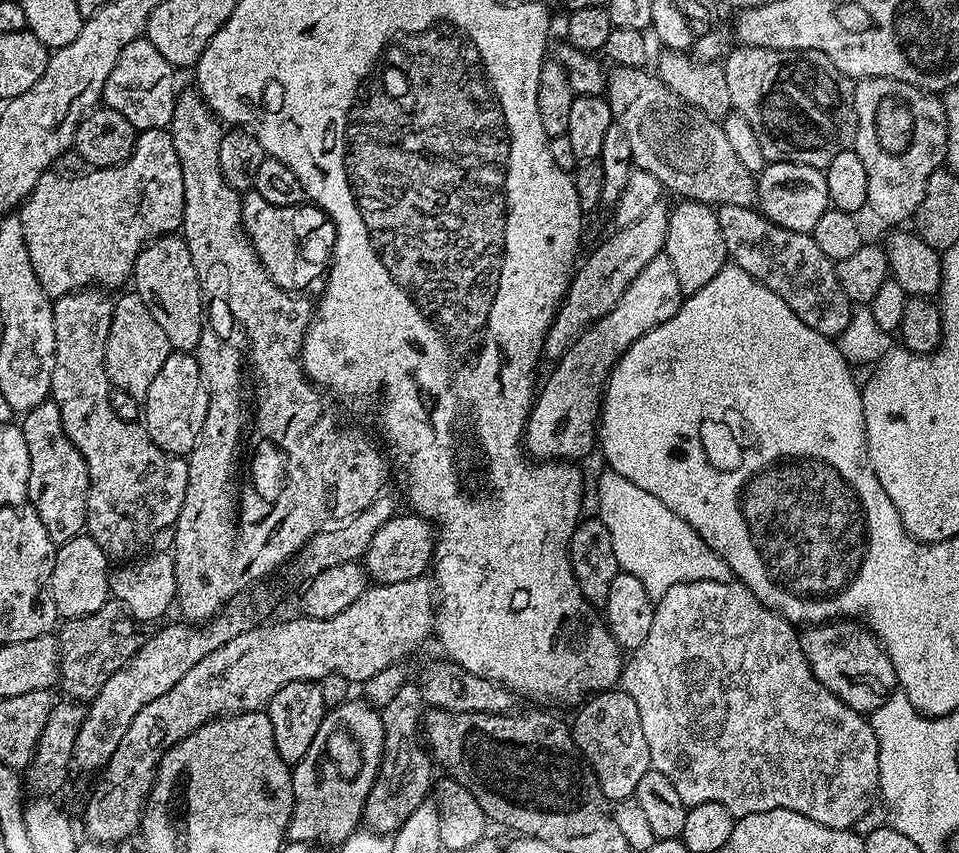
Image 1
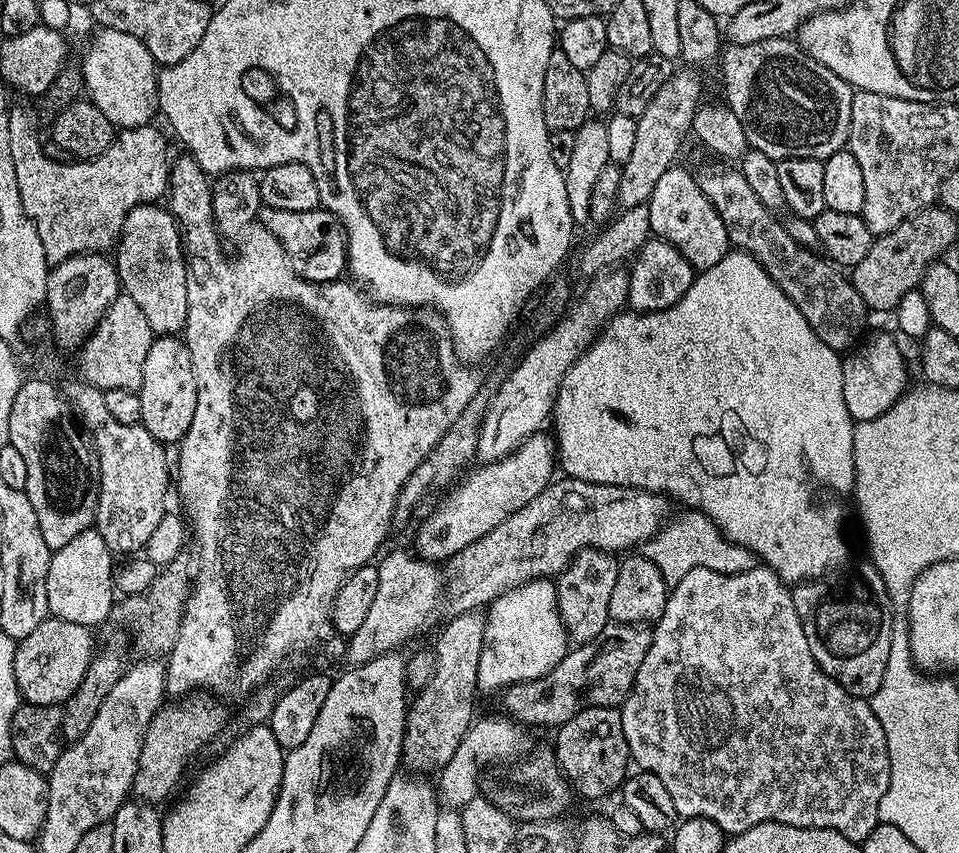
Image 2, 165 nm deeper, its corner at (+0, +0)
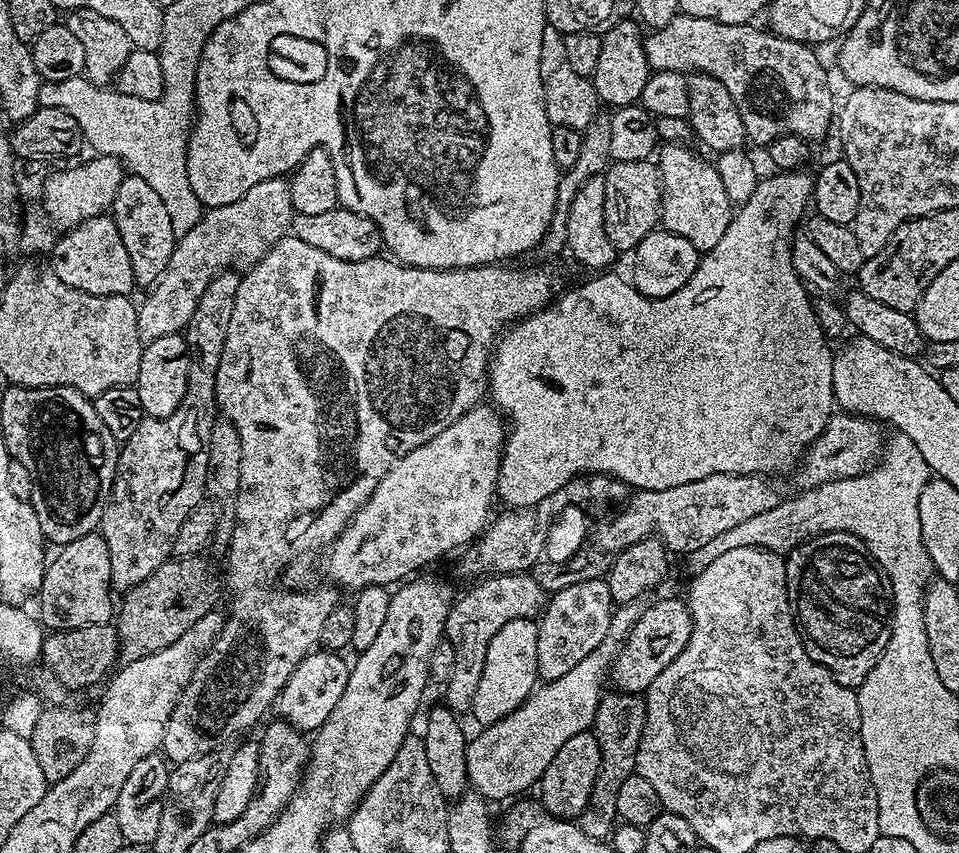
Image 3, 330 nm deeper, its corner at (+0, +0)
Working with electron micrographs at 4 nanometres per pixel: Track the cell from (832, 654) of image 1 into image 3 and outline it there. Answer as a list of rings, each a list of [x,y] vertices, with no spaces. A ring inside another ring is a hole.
[[[827,532],[821,536],[814,536],[811,540],[801,542],[793,552],[787,553],[784,565],[786,566],[786,586],[788,587],[788,597],[792,603],[792,614],[796,618],[796,626],[799,628],[800,637],[806,646],[806,654],[810,654],[810,658],[814,658],[814,662],[823,666],[839,684],[853,690],[859,690],[862,682],[866,682],[866,674],[870,674],[870,670],[874,670],[878,658],[882,658],[882,650],[886,650],[886,642],[890,638],[892,590],[886,573],[876,565],[872,555],[868,553],[868,545],[849,532]]]

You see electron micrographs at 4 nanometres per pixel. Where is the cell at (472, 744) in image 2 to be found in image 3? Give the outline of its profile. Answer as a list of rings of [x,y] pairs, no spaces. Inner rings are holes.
[[[643,599],[613,607],[606,638],[602,638],[602,642],[598,642],[598,646],[590,650],[574,670],[562,674],[562,678],[557,680],[541,683],[509,716],[481,727],[480,733],[469,739],[466,750],[468,782],[484,800],[504,800],[507,796],[526,791],[531,784],[533,787],[546,766],[550,766],[554,754],[562,750],[562,742],[566,742],[566,738],[574,738],[574,734],[589,731],[595,725],[604,680],[606,684],[614,658],[638,618],[642,618],[645,607]]]

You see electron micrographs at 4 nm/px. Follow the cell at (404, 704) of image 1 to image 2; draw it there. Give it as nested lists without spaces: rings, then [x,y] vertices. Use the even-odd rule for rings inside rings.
[[[469,610],[451,617],[453,620],[440,632],[434,644],[436,669],[433,676],[420,691],[415,693],[416,701],[411,701],[404,718],[404,750],[402,760],[413,768],[416,774],[435,773],[444,768],[450,758],[454,758],[454,750],[458,750],[458,742],[472,727],[472,695],[478,692],[478,658],[484,641],[485,613],[480,610]]]

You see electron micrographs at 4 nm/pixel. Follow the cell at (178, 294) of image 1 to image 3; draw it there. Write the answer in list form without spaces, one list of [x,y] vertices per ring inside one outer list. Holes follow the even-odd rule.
[[[128,174],[118,186],[110,215],[118,226],[118,234],[122,234],[126,254],[130,254],[130,266],[134,270],[137,285],[155,284],[166,270],[178,239],[178,233],[170,222],[170,213],[167,212],[162,198],[158,198],[156,191],[150,187],[150,182],[146,182],[141,176]]]

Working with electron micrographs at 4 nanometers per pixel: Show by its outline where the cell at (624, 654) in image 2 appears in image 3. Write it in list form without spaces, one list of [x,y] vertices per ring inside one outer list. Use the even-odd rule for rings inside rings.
[[[683,599],[649,603],[612,662],[611,683],[613,680],[616,683],[613,685],[622,692],[647,693],[654,678],[658,678],[658,674],[662,674],[662,670],[666,670],[666,666],[670,666],[670,662],[682,654],[682,650],[686,650],[686,642],[690,642],[691,633],[692,615]]]

